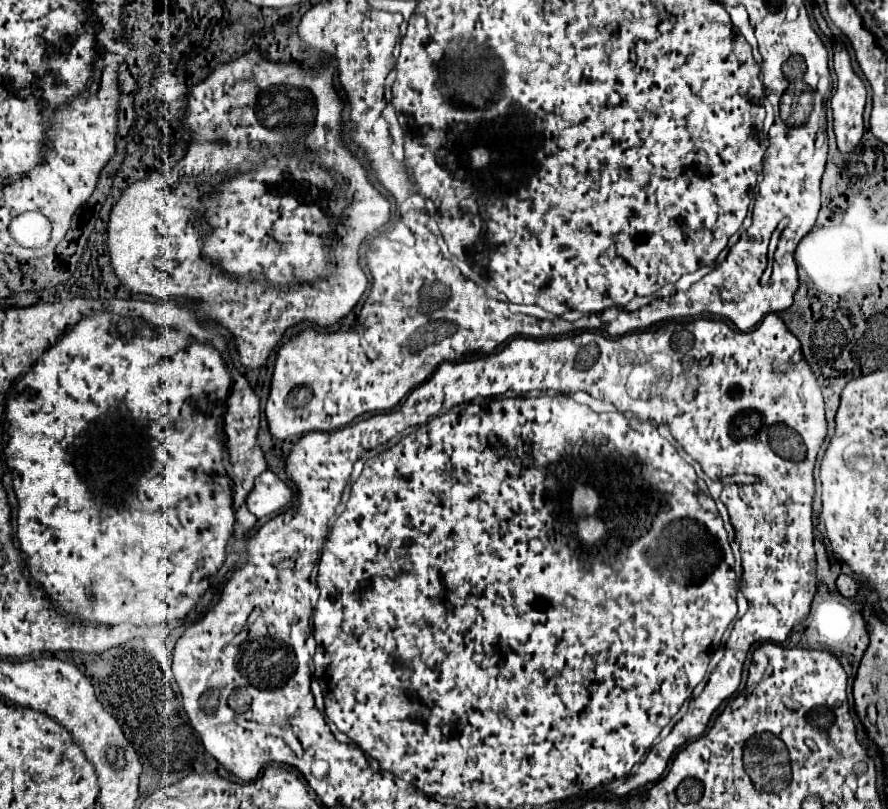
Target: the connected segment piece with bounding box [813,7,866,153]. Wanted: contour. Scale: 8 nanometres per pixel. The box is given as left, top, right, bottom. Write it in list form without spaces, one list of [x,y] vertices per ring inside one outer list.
[[[816,7],[813,9],[813,17],[820,27],[820,31],[824,35],[828,35],[828,38],[835,42],[835,52],[833,56],[834,69],[838,78],[838,85],[836,89],[836,95],[832,97],[832,111],[834,111],[834,133],[836,133],[836,139],[838,139],[838,149],[842,153],[850,153],[854,151],[854,147],[860,143],[862,139],[862,133],[864,133],[864,125],[862,125],[862,113],[864,113],[864,103],[866,103],[866,87],[862,83],[862,79],[854,73],[851,58],[848,52],[843,46],[839,45],[835,40],[824,17],[822,17],[820,9]]]

